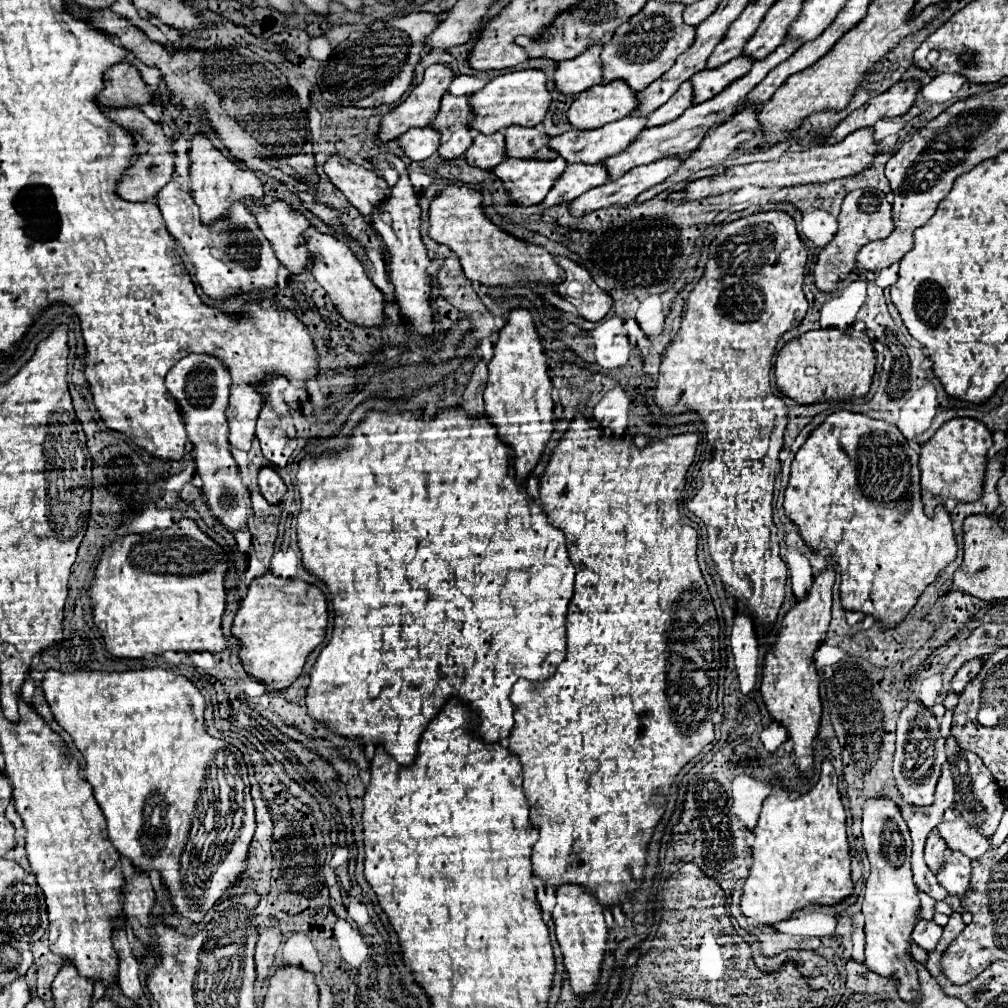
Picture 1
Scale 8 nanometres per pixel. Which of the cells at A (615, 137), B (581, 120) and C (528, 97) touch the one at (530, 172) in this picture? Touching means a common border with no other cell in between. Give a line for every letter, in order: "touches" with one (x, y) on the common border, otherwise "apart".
A: touches (563, 158)
B: apart
C: apart

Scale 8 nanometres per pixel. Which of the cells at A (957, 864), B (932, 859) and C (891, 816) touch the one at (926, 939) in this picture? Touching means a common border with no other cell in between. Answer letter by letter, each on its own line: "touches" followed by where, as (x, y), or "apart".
A: apart
B: apart
C: touches (914, 927)

